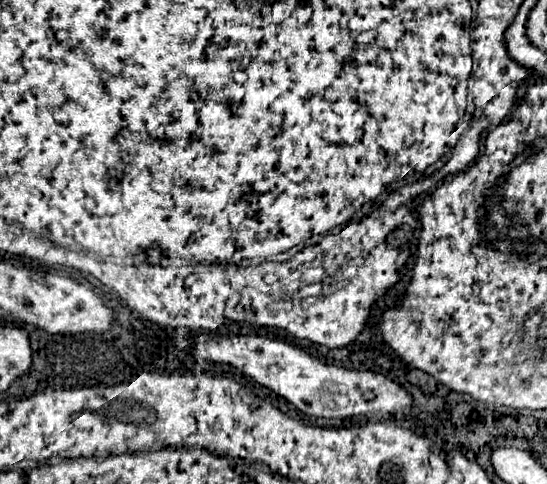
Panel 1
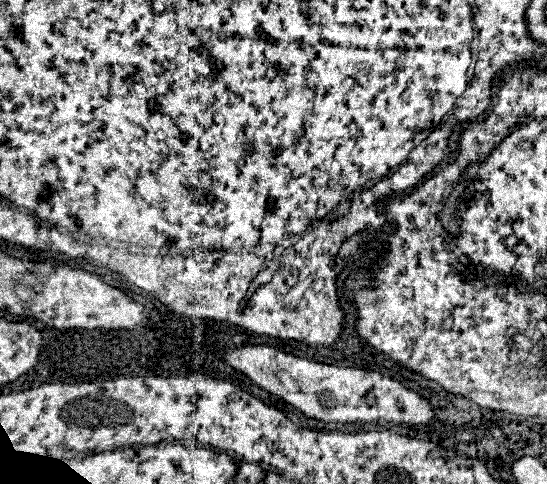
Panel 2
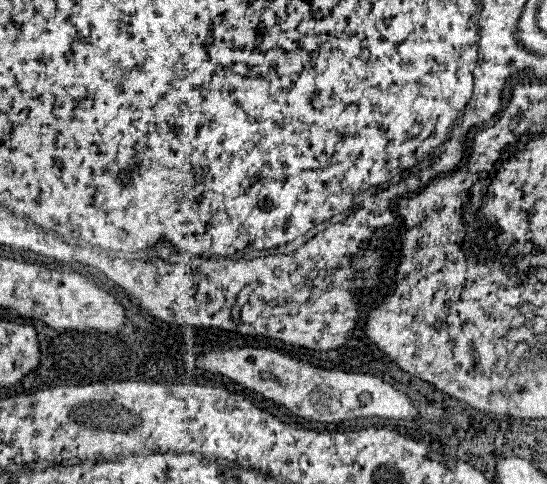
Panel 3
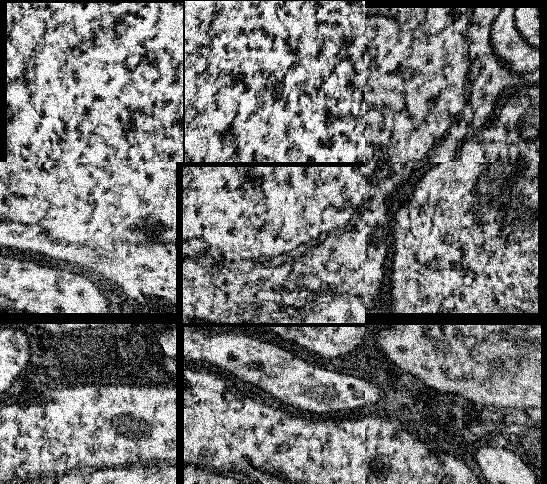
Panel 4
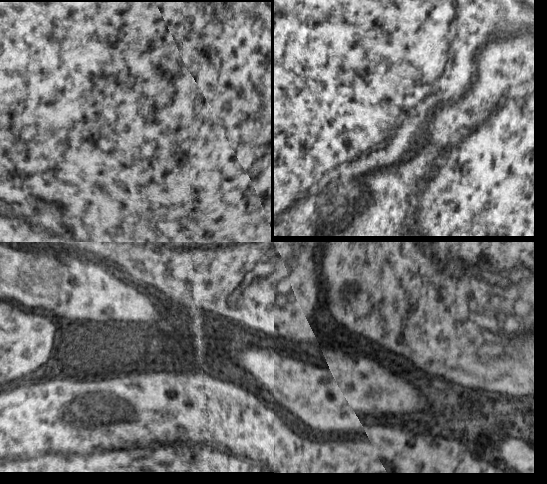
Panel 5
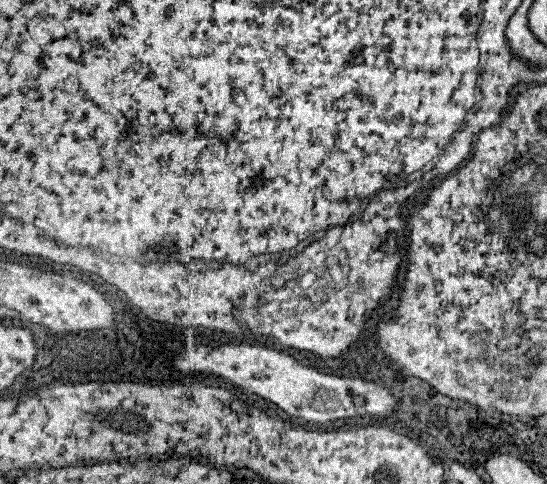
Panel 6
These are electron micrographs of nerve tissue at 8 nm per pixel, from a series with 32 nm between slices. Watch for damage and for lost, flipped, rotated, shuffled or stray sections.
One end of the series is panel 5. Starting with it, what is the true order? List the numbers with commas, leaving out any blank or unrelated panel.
5, 2, 3, 1, 6, 4

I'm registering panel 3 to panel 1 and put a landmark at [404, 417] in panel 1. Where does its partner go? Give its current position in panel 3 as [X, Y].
[400, 422]

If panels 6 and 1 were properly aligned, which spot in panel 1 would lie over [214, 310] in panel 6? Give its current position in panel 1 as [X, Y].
[206, 311]

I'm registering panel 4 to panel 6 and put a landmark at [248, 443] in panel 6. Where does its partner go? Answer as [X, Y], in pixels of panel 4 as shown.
[243, 430]

